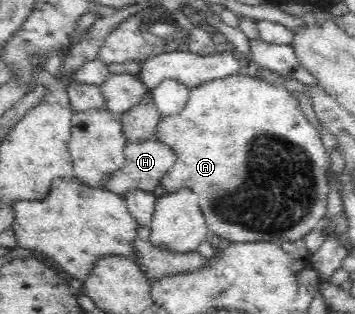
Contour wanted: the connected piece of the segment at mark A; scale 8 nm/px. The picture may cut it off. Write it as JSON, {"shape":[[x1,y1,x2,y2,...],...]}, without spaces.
{"shape":[[249,70,247,71,241,71,236,74,232,74,226,78,216,79,210,82,205,82,204,84,201,84,200,86,194,87,190,89,189,92,189,99,184,106,184,110,180,112,180,114,170,114,170,116,166,116,166,118,161,118,158,128,156,128,156,134,153,135,158,141,164,143,165,145,170,146,170,148,174,149,174,153,176,153,176,162,174,162,174,166,171,166,170,170,164,174,164,178,162,178,162,182,160,184,166,188,168,193,176,192,177,190,180,190,181,188,188,188,192,190,193,193,196,193,198,195,198,204,200,205,200,208,202,209,202,212,204,213,205,219,207,221,207,226,209,228,210,236,216,236,217,239,220,238,226,238,230,243,234,242,272,242,272,243,278,243,280,244,281,241,291,241,295,242,299,239,304,238,306,235,308,235,312,230,316,230,317,228,321,227,322,221,324,216,326,216,326,205,328,202,328,184,327,182,330,180,330,178,327,176,326,172,328,172,328,154,326,153,326,148,324,148,324,144,322,143,322,138,320,135,320,131,314,127,314,124,311,124,308,121,308,118,306,118,306,115,302,110,300,110,300,104,298,103,298,98,294,97,293,93,290,93,288,91,288,88,286,86,278,84,278,83,271,83,268,80,264,80,261,78,256,78,251,75,251,72]]}

